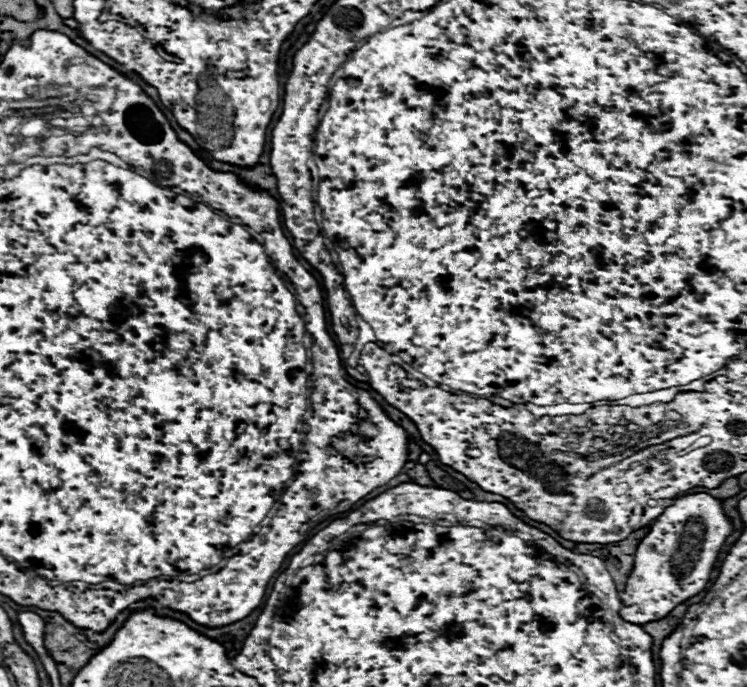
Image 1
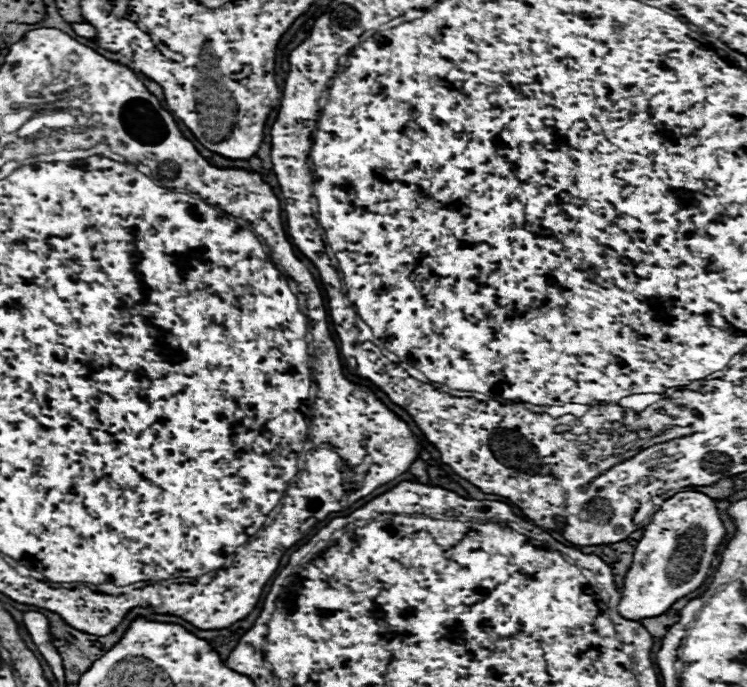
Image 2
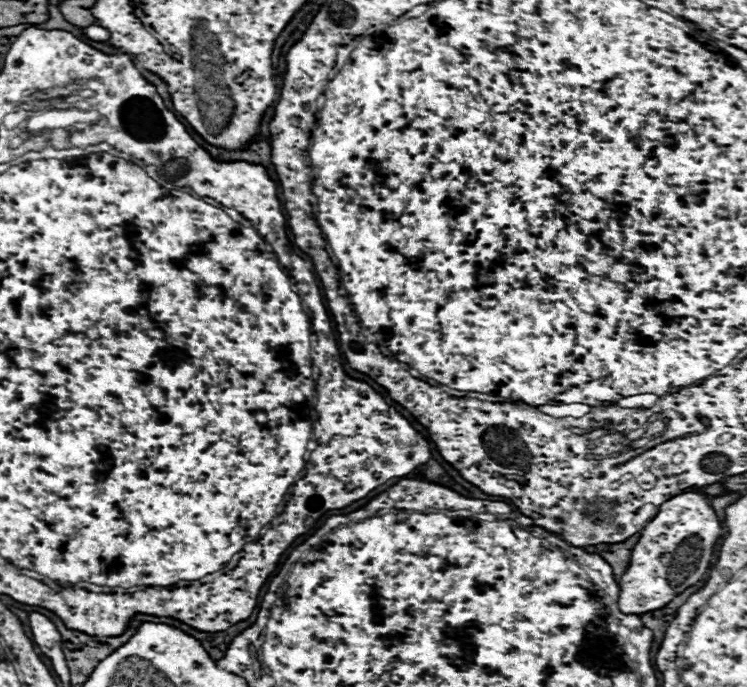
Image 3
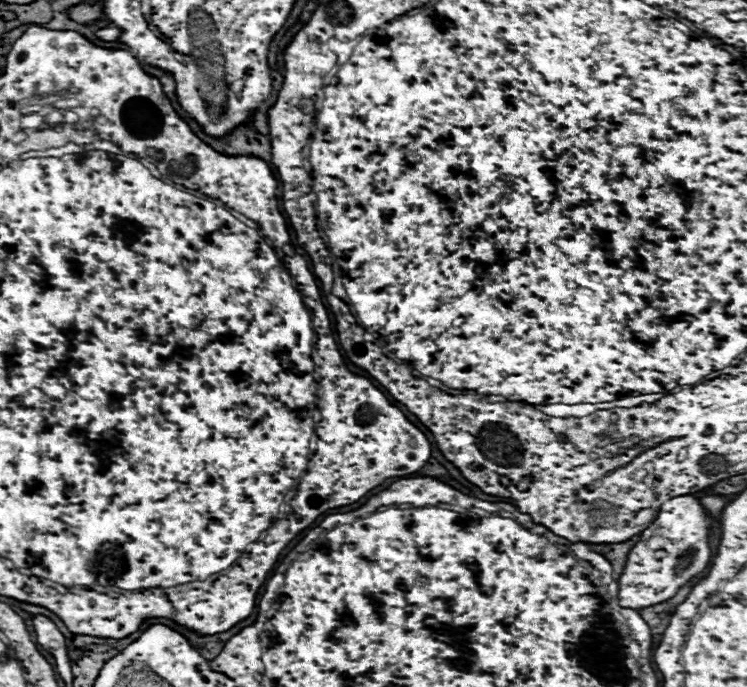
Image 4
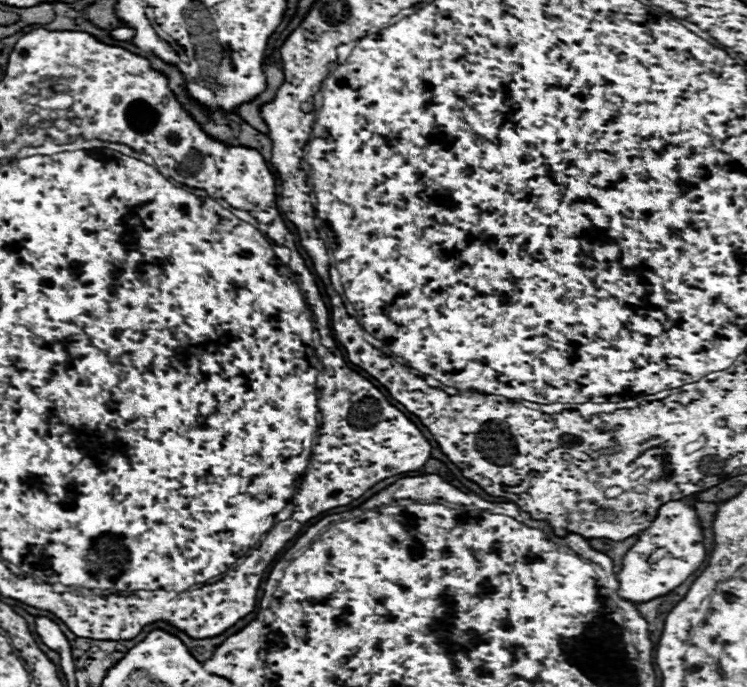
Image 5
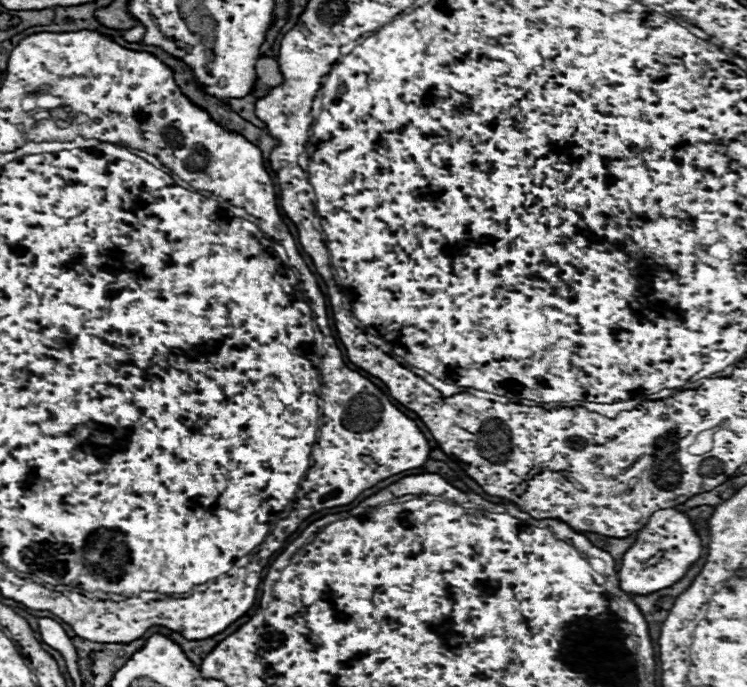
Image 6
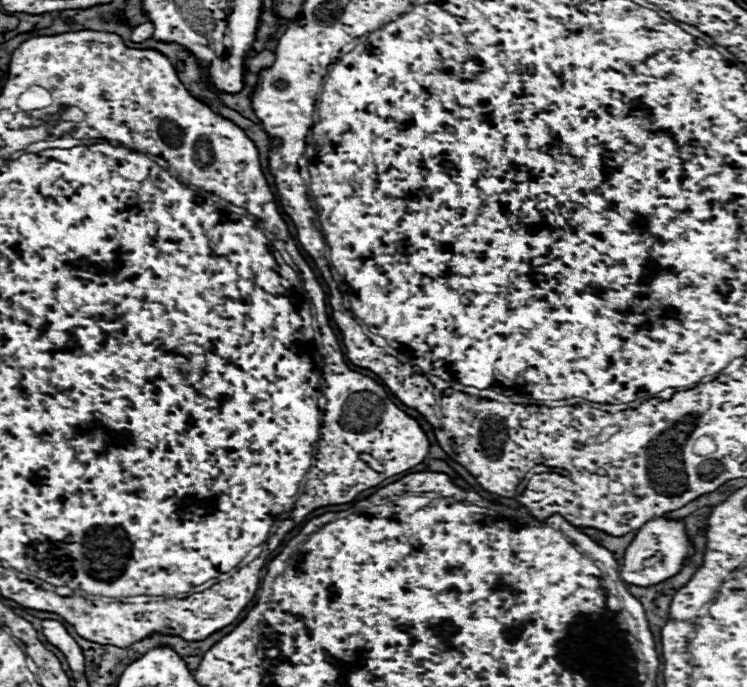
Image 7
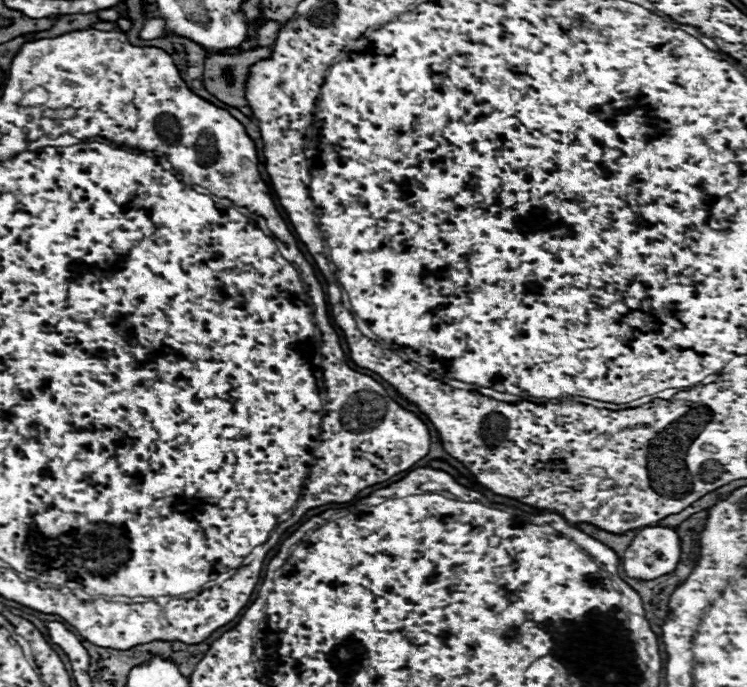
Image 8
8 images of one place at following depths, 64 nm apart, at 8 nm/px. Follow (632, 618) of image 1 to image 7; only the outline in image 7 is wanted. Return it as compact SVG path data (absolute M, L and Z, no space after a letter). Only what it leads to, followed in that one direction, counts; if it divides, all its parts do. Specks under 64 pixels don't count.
M666 516L650 520L644 524L638 532L636 538L632 540L630 548L624 554L622 560L622 570L620 578L626 584L636 584L636 586L652 586L658 582L668 580L670 576L678 574L684 560L692 554L692 546L688 542L688 536L684 532L684 522L682 520L666 520Z

